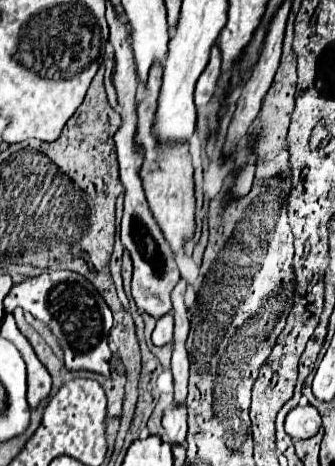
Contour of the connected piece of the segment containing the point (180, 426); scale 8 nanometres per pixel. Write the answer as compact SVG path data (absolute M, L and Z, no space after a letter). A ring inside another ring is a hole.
M172 403L162 413L162 427L168 431L168 441L184 445L186 435L186 407Z

